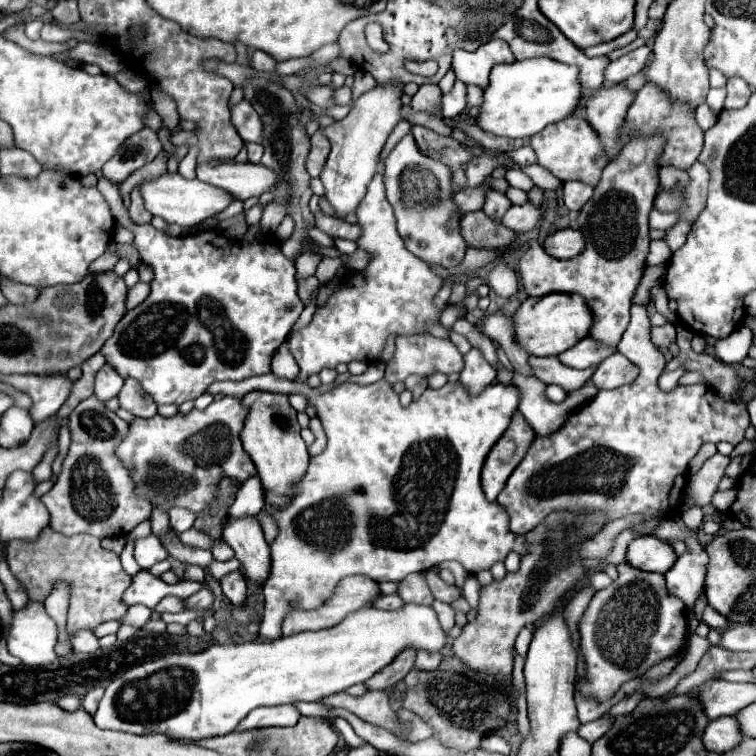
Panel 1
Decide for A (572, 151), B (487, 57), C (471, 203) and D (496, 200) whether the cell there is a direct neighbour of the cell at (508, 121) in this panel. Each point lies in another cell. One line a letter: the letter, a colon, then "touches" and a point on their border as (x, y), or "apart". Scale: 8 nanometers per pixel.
A: touches (550, 124)
B: touches (493, 67)
C: apart
D: apart

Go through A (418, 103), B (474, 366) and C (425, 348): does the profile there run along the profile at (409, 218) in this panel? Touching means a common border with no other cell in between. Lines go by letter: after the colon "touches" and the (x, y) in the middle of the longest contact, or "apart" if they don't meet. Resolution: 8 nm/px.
A: apart
B: apart
C: apart

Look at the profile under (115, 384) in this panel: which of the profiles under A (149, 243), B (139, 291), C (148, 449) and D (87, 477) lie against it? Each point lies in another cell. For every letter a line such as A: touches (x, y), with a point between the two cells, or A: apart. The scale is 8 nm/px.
A: touches (116, 369)
B: apart
C: apart
D: touches (98, 398)

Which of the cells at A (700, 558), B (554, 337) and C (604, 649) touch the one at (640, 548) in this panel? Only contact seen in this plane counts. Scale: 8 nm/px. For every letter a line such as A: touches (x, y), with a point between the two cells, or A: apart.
A: touches (672, 566)
B: apart
C: touches (643, 569)

